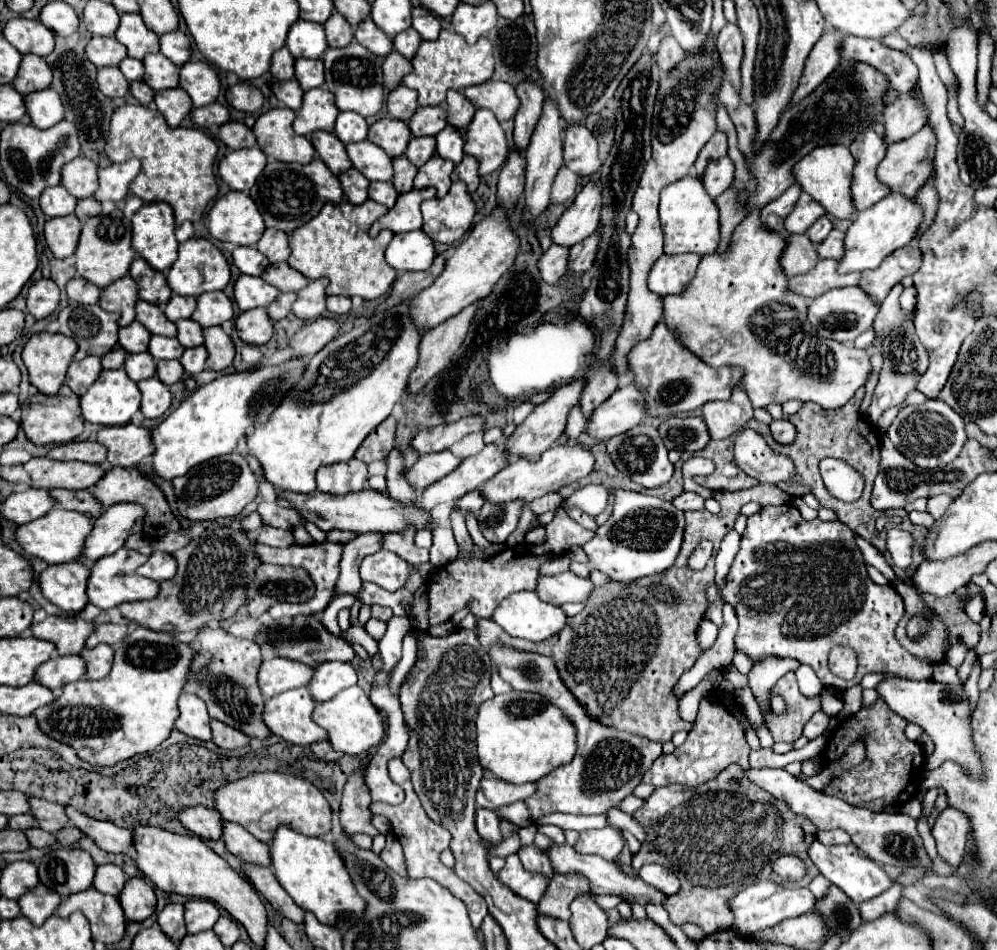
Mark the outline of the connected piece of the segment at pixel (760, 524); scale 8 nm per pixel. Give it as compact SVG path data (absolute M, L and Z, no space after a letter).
M791 504L763 506L757 514L749 516L741 536L741 548L723 588L723 600L735 608L739 618L735 648L745 652L753 662L773 654L799 658L801 664L813 664L815 668L829 668L829 650L835 644L849 644L857 652L859 668L851 682L841 682L841 690L859 684L869 672L895 672L911 680L929 680L933 672L931 664L911 656L895 638L895 626L905 612L901 596L897 596L893 588L877 586L867 576L867 564L857 548L855 536L857 534L839 520L823 522L815 518L807 522Z

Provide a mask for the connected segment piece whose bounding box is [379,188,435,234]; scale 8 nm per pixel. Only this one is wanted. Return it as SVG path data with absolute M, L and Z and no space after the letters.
M423 188L423 190L411 190L399 194L395 206L379 218L379 224L395 234L421 230L421 202L425 198L435 198L435 188Z

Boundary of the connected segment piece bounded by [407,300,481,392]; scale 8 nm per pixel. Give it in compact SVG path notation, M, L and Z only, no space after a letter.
M481 300L473 302L471 306L463 308L453 318L431 328L427 336L423 336L421 348L419 348L421 360L415 372L411 372L409 388L407 388L409 392L419 392L433 376L437 376L439 372L447 368L451 358L457 354L459 346L463 344L479 306L481 306Z

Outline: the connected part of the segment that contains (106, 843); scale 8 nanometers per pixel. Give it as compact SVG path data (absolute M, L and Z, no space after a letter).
M65 808L67 816L73 826L83 830L87 836L91 836L99 848L111 854L127 854L133 848L133 834L129 830L123 830L111 822L87 818L85 814L77 812L75 808Z

